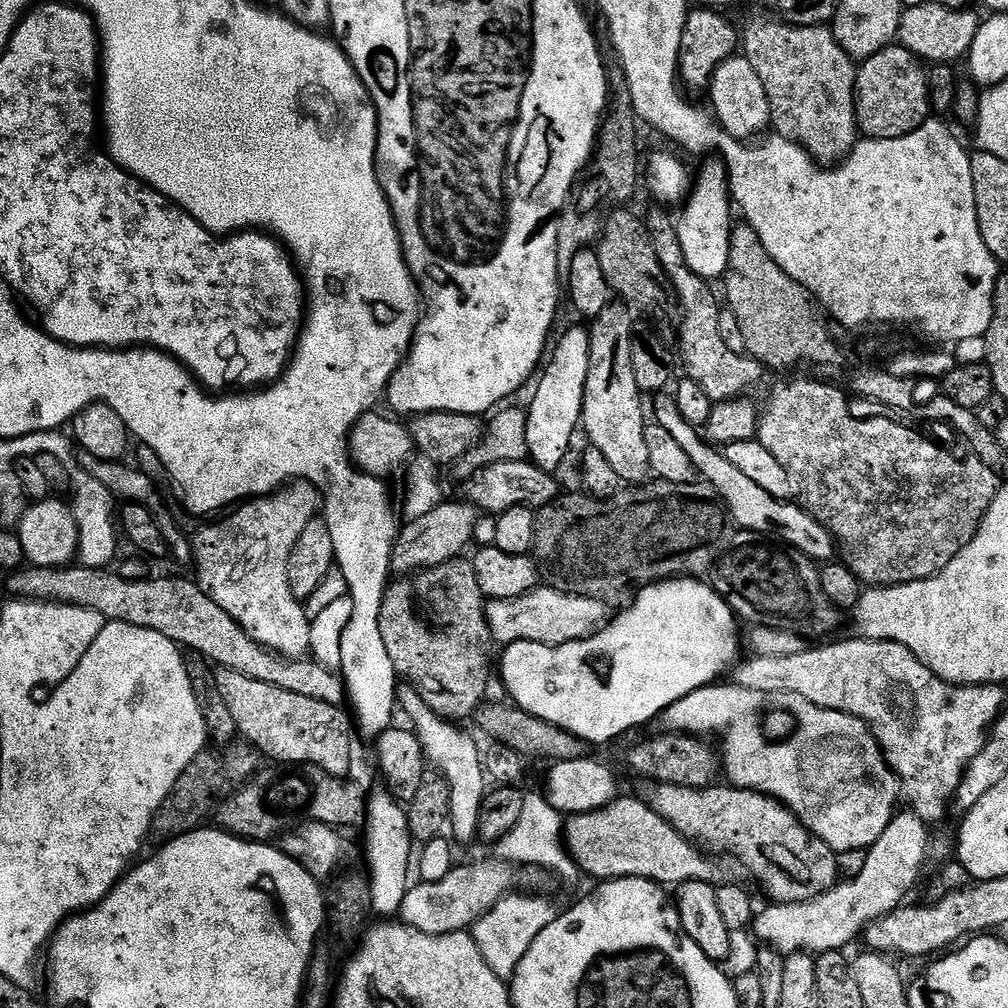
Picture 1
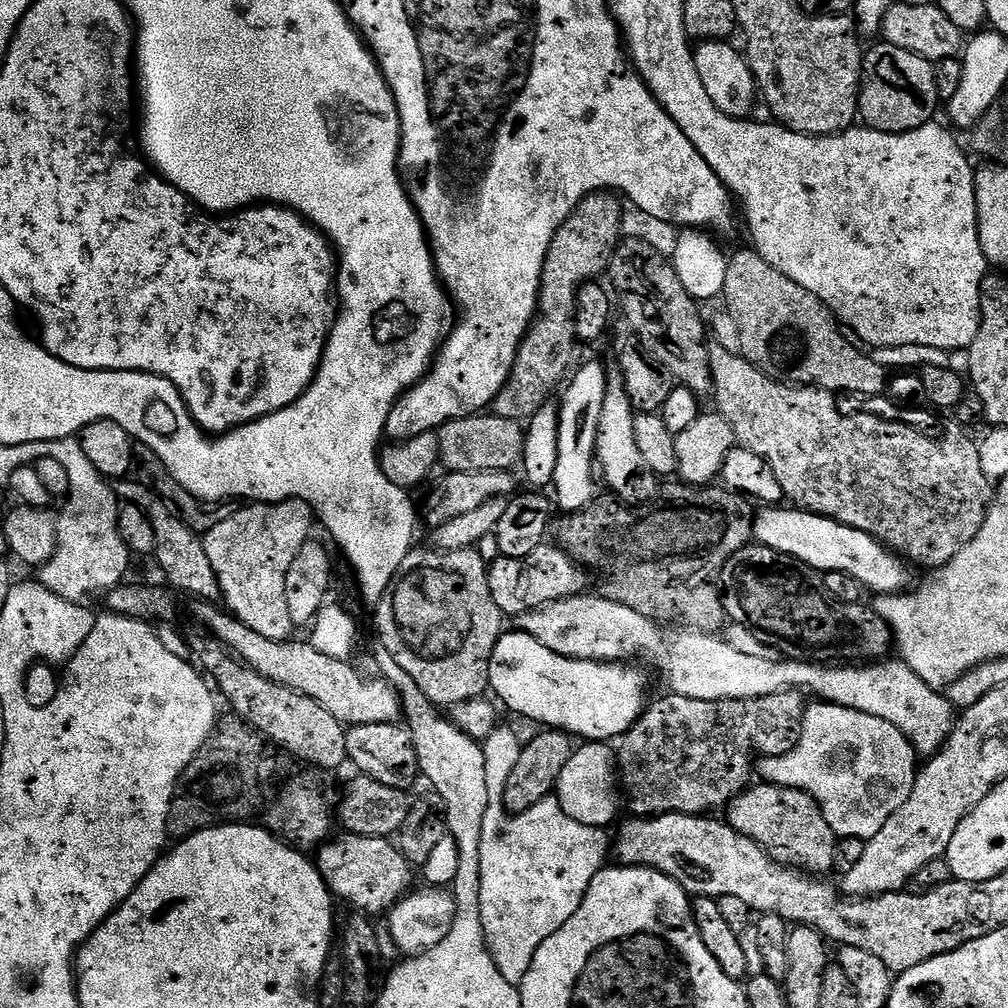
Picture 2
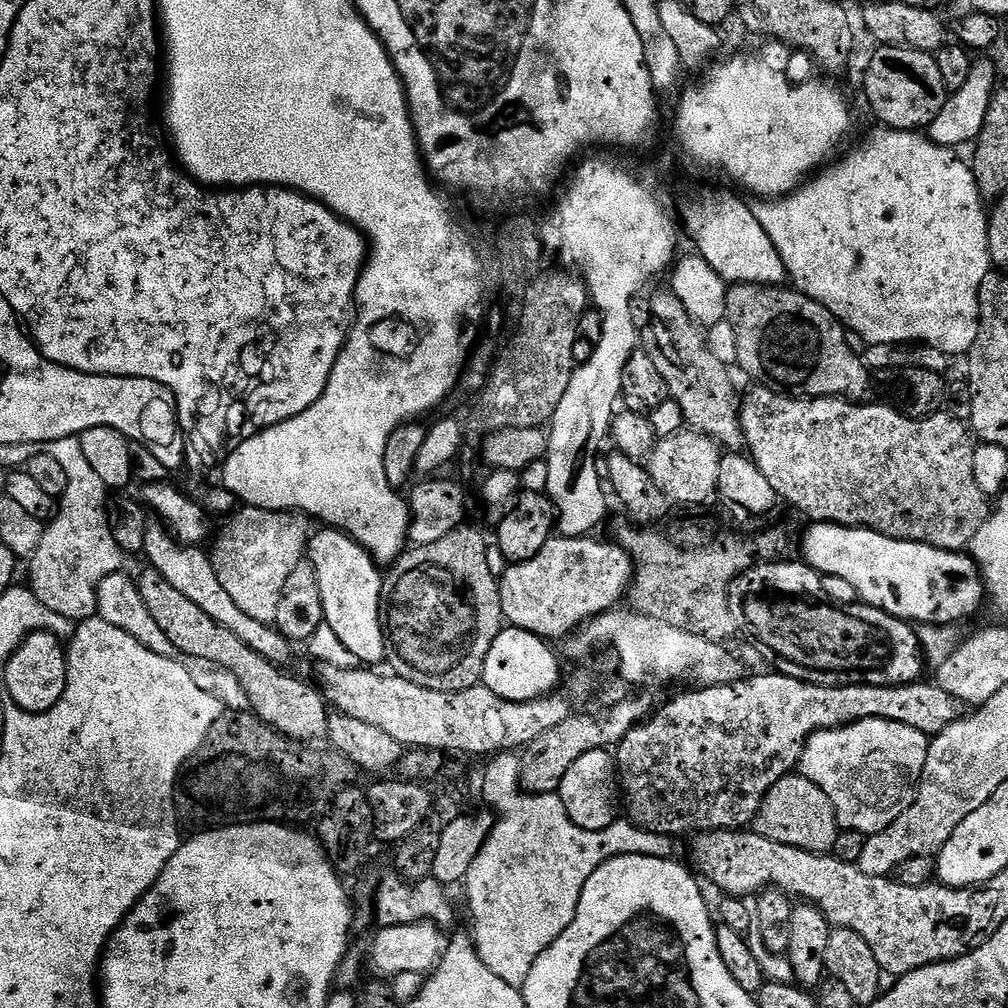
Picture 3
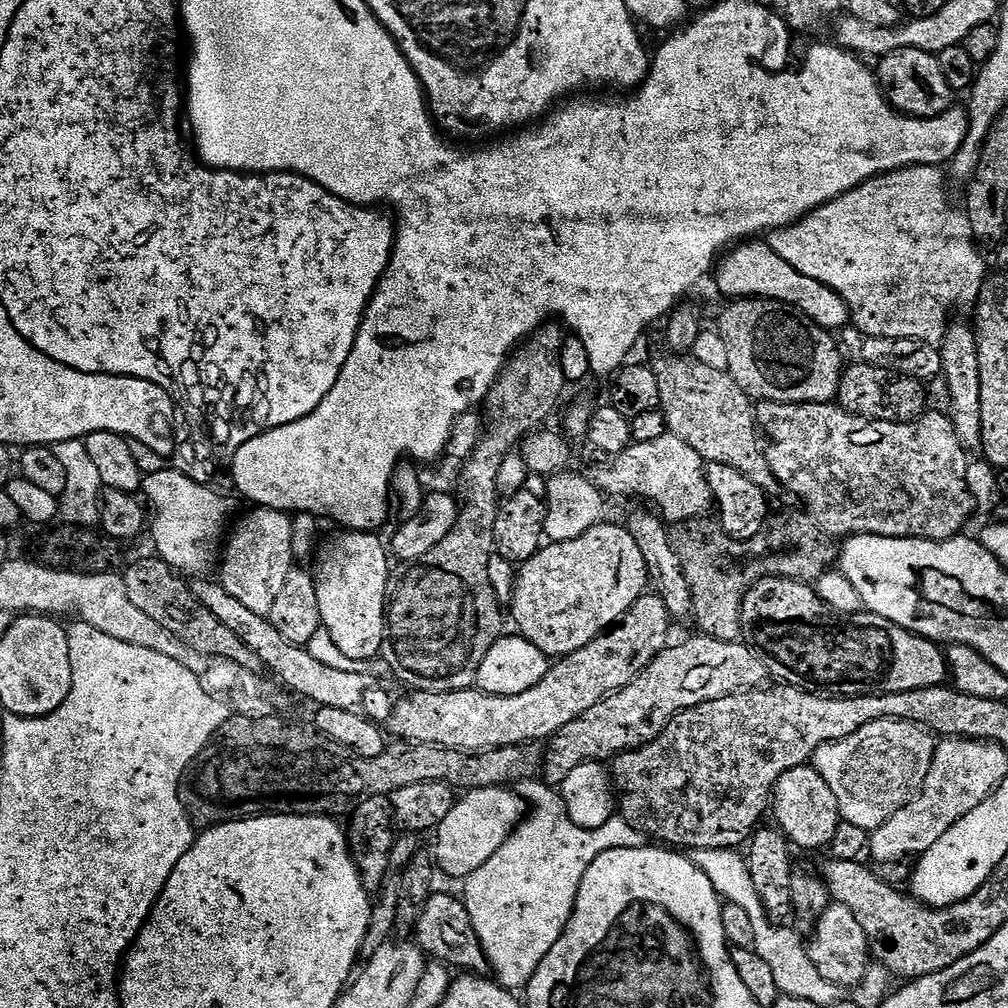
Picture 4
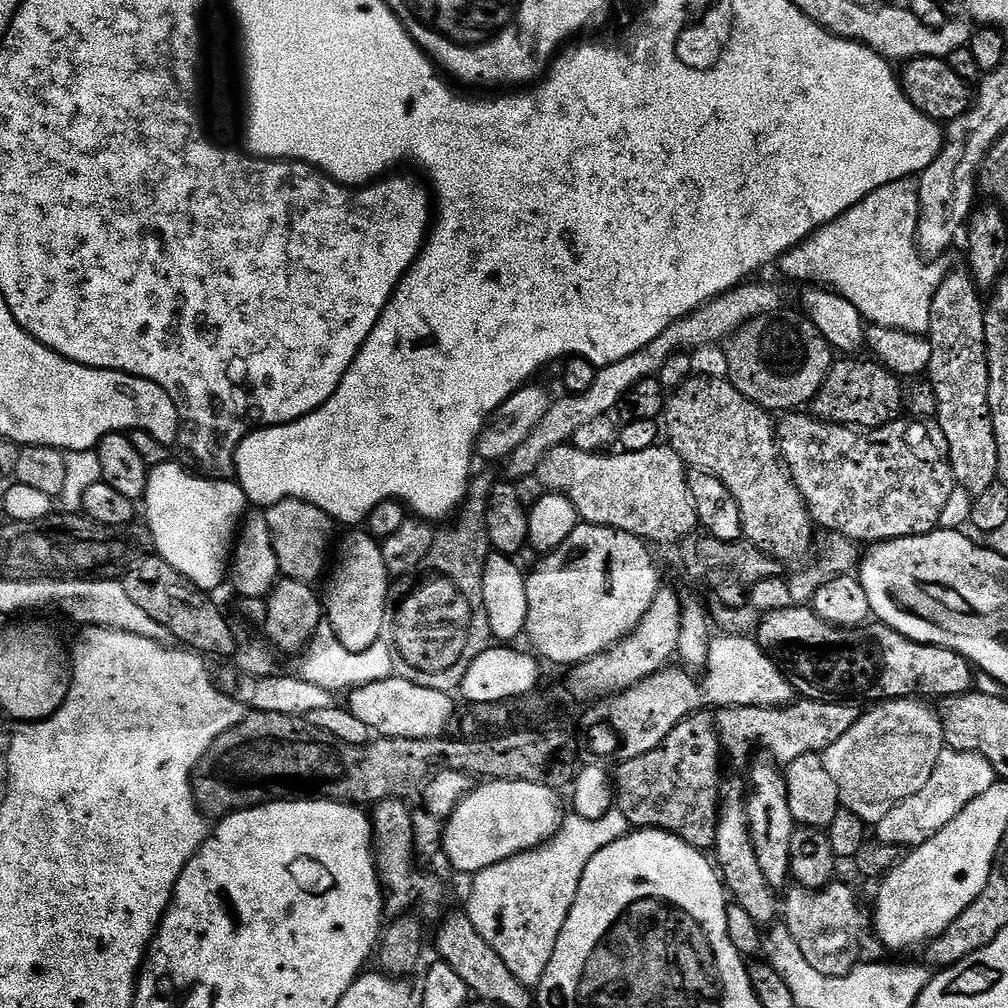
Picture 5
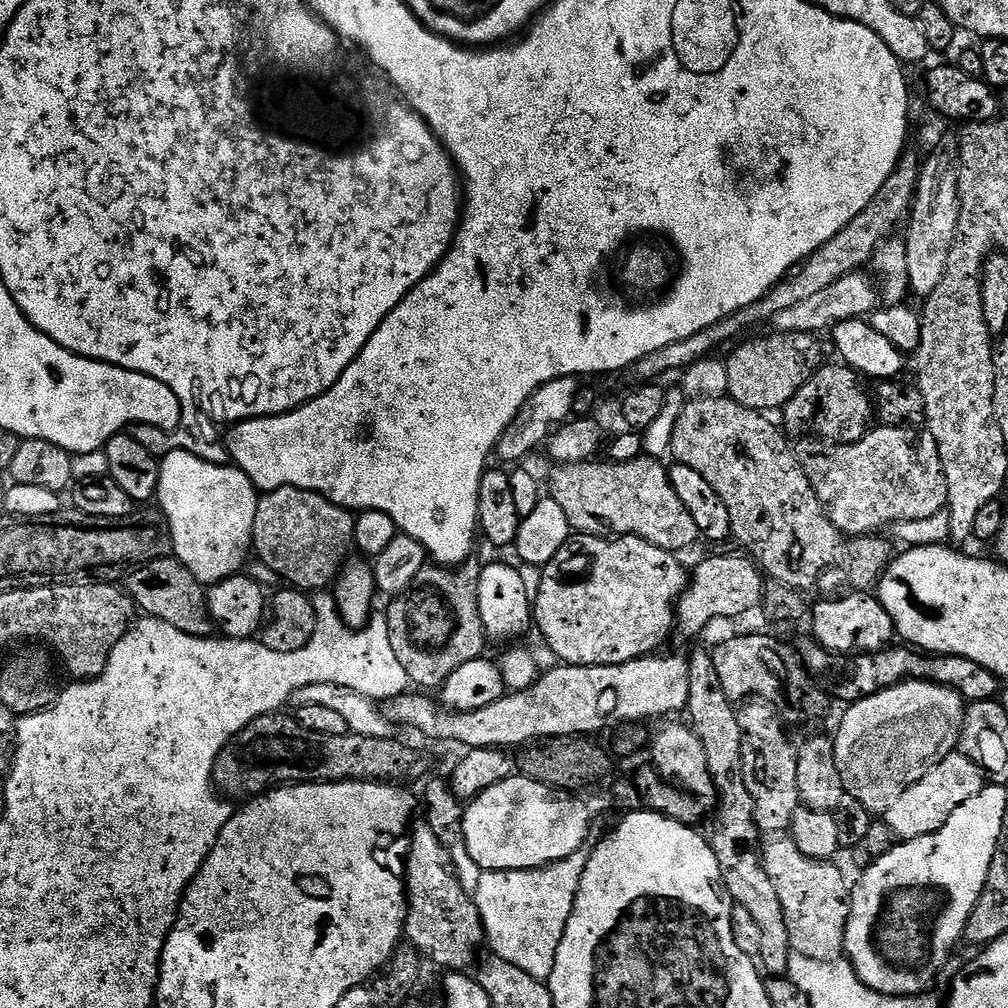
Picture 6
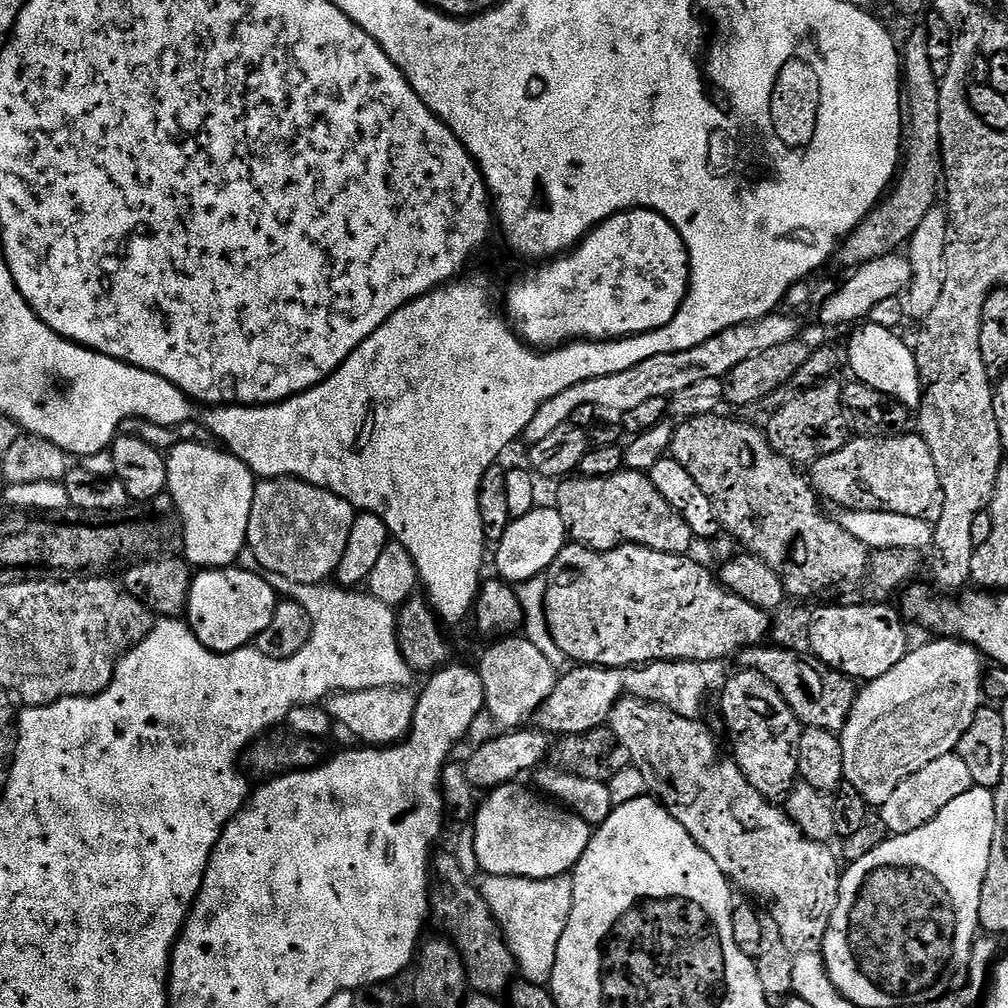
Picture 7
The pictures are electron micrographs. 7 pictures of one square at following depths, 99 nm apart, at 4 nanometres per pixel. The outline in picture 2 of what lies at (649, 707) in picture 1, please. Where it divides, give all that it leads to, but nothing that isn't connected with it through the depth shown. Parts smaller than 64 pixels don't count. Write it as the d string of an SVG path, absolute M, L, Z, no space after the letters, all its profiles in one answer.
M519 630L505 631L501 635L499 642L494 646L492 657L490 658L490 666L488 667L488 686L494 693L496 691L495 699L501 705L505 704L512 712L517 712L520 716L525 716L528 720L533 720L534 723L540 724L536 726L543 726L548 730L555 730L558 732L567 732L573 738L579 738L584 742L612 742L620 737L626 730L630 730L630 726L640 716L641 712L646 707L646 699L644 700L644 680L640 677L640 672L636 668L628 668L632 666L625 666L620 662L605 662L603 660L575 660L574 658L566 658L562 654L554 654L554 650L546 650L546 646L542 646L542 642L538 642L538 638L530 638L530 634Z

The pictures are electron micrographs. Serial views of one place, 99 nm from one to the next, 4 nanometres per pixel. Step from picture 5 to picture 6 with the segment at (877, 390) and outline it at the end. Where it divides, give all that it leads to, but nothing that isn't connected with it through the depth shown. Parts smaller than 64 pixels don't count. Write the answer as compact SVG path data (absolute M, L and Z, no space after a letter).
M828 362L821 366L810 382L806 382L806 386L802 386L802 390L798 390L798 394L794 394L794 398L784 405L782 428L785 433L793 432L796 438L819 438L834 444L853 444L873 427L874 400L864 393L865 381L847 364L835 363Z

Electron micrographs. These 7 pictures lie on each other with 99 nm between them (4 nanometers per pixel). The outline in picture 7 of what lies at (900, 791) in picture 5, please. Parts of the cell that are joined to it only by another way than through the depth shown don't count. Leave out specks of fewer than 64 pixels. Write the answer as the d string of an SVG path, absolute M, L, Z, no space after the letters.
M936 638L933 644L913 647L882 678L867 681L857 691L856 701L844 729L838 733L842 746L842 766L846 784L854 787L870 806L879 806L922 766L930 766L937 758L951 756L960 747L962 734L970 730L970 722L986 700L985 657L977 648L955 638Z

